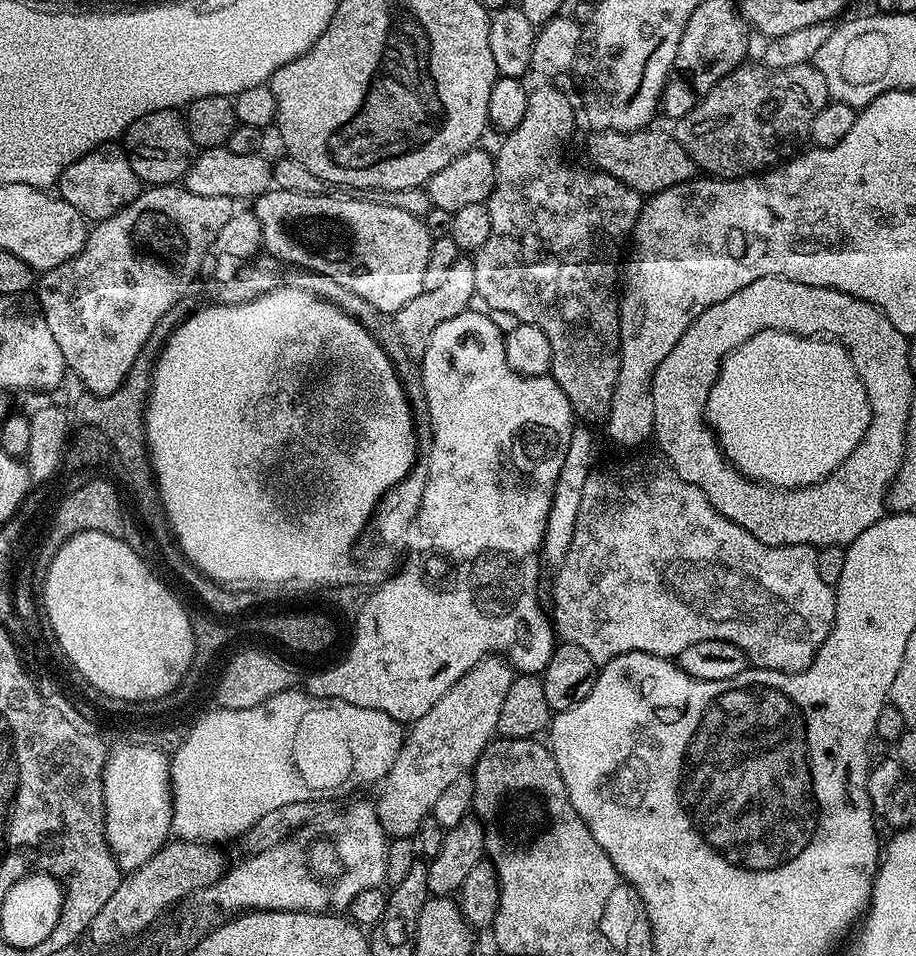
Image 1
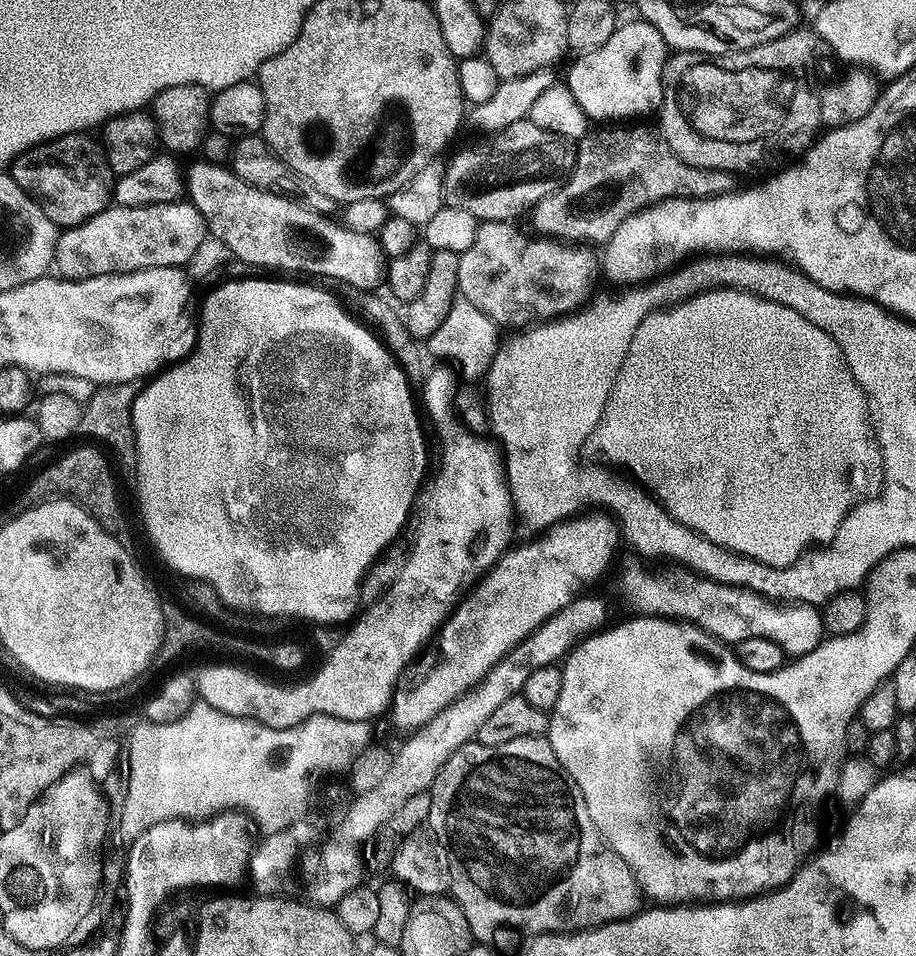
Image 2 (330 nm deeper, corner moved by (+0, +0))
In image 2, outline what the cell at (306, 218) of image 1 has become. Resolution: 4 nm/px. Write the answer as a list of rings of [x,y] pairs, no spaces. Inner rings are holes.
[[[203,158],[197,164],[186,168],[186,200],[194,205],[198,214],[202,214],[205,229],[214,239],[220,239],[232,251],[233,257],[244,264],[253,264],[256,268],[281,268],[281,273],[309,272],[312,276],[338,278],[342,282],[350,282],[359,288],[369,290],[377,287],[376,283],[386,276],[386,257],[380,248],[380,241],[375,235],[355,233],[341,223],[332,221],[328,216],[320,216],[314,210],[306,210],[296,200],[288,200],[273,192],[258,190],[242,178],[232,173],[231,167],[223,164],[210,164]]]

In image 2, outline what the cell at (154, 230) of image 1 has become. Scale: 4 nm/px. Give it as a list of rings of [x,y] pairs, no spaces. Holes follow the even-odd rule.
[[[177,202],[175,204],[147,204],[146,206],[138,206],[131,208],[130,206],[109,206],[103,212],[94,214],[94,218],[90,218],[86,223],[79,224],[73,228],[63,229],[56,238],[56,258],[55,267],[60,267],[59,275],[66,280],[89,280],[95,276],[116,276],[120,272],[137,272],[138,270],[146,270],[147,268],[178,268],[187,265],[189,258],[194,254],[198,246],[202,245],[206,237],[206,229],[202,214],[198,214],[198,210],[194,205],[187,202]]]

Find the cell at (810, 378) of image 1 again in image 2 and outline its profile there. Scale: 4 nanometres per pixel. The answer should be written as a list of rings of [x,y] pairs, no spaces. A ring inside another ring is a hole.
[[[715,288],[712,291],[712,296],[700,296],[700,300],[692,300],[692,304],[683,304],[681,308],[675,308],[672,312],[660,312],[657,316],[644,320],[644,328],[640,328],[640,332],[636,332],[636,344],[632,344],[632,356],[628,356],[628,364],[624,364],[624,376],[620,376],[620,388],[616,388],[616,400],[612,400],[612,412],[608,412],[608,420],[604,420],[604,424],[601,426],[600,432],[596,432],[596,436],[598,447],[604,448],[604,456],[608,456],[608,460],[616,460],[616,462],[648,460],[647,488],[652,488],[652,492],[656,492],[656,496],[660,496],[660,500],[664,500],[664,504],[668,504],[668,514],[682,527],[689,528],[690,531],[696,532],[701,539],[709,540],[717,544],[719,548],[736,552],[739,556],[745,556],[754,562],[781,570],[791,568],[809,550],[815,549],[817,546],[827,546],[834,538],[834,534],[838,534],[838,526],[842,526],[842,522],[859,504],[876,499],[884,490],[884,452],[878,446],[876,430],[872,426],[872,415],[868,413],[868,395],[862,390],[862,386],[858,386],[854,374],[850,374],[850,366],[846,366],[846,358],[842,354],[838,342],[834,342],[834,338],[830,338],[830,334],[826,334],[826,330],[818,330],[818,326],[814,326],[814,322],[806,322],[806,318],[802,318],[802,314],[798,314],[798,310],[794,310],[790,306],[782,306],[773,300],[763,300],[761,296],[746,292],[743,288]]]

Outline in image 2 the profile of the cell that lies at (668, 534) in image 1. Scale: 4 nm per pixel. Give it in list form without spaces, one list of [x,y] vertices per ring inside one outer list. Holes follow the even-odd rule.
[[[676,570],[669,576],[632,576],[628,580],[628,596],[637,613],[646,616],[663,616],[697,624],[703,632],[709,632],[717,640],[729,646],[737,646],[744,639],[766,638],[782,647],[787,657],[805,656],[816,649],[825,639],[824,617],[812,606],[783,606],[764,596],[757,595],[747,588],[734,588],[726,584],[714,583],[686,570]]]

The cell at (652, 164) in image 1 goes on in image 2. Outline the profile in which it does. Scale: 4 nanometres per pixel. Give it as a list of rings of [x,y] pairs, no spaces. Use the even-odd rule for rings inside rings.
[[[519,120],[514,126],[506,126],[491,134],[484,134],[473,144],[460,148],[444,164],[444,202],[457,210],[467,210],[480,221],[506,220],[515,221],[515,216],[527,213],[536,207],[542,198],[550,195],[568,179],[568,173],[576,162],[575,151],[569,141],[550,134],[550,130],[542,130],[542,126],[534,126],[532,120]]]

